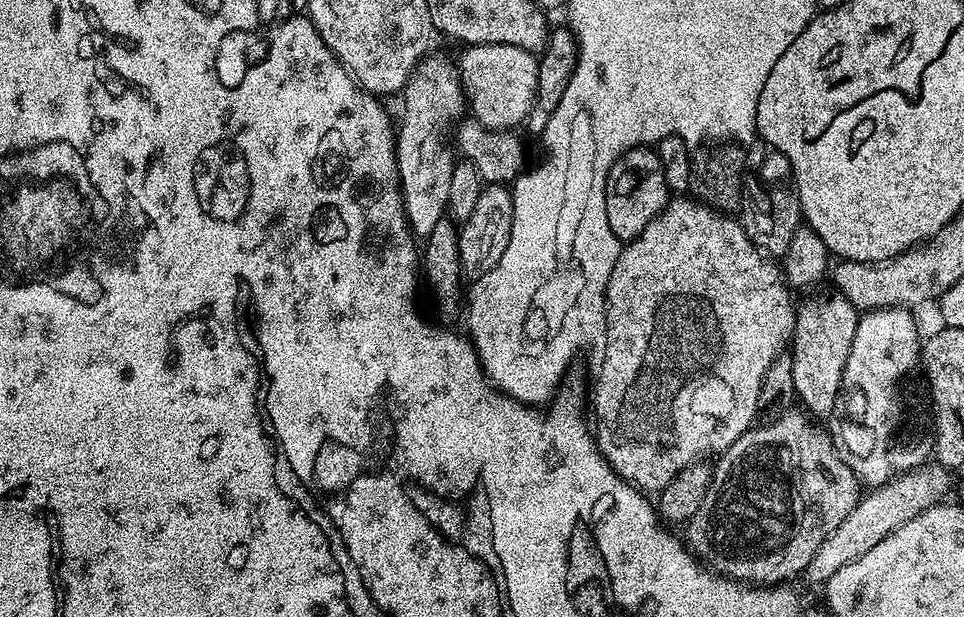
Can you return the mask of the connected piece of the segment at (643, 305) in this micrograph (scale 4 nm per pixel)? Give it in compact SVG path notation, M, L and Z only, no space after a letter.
M695 198L669 199L666 207L652 219L650 226L646 226L638 238L627 241L621 247L618 262L614 262L614 270L608 279L606 293L606 327L602 337L604 361L600 364L600 377L596 380L594 439L596 447L608 459L608 465L641 492L659 493L670 482L670 478L677 476L683 468L724 453L743 432L753 427L755 420L752 419L755 418L756 411L761 411L762 408L760 391L764 376L777 356L789 347L796 325L797 305L792 304L793 293L785 281L781 265L771 264L770 261L772 260L757 247L754 240L744 233L743 226L736 218L718 212Z

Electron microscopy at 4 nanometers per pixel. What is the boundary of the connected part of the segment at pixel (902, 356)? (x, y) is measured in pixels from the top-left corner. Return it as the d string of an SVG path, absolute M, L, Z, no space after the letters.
M904 306L874 308L861 315L854 330L854 342L850 342L850 354L846 354L848 376L852 372L884 372L884 376L896 376L902 372L907 377L910 370L922 360L922 335L916 329L916 320Z

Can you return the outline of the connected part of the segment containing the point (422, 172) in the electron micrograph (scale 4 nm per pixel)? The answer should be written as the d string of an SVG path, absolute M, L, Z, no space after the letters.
M425 55L413 70L412 77L404 83L404 117L400 124L398 120L394 132L404 214L413 235L420 238L432 233L434 226L447 213L450 178L458 163L450 147L450 133L466 112L466 97L460 84L459 67L453 61L451 64L444 56L432 55Z

